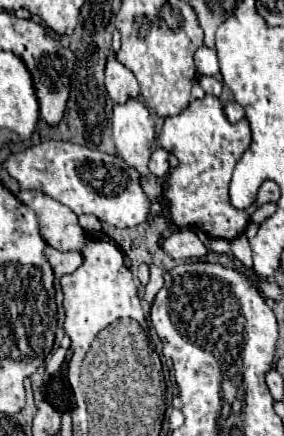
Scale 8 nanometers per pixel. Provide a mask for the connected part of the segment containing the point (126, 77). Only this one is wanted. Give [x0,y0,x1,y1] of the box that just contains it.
[105,53,139,103]

